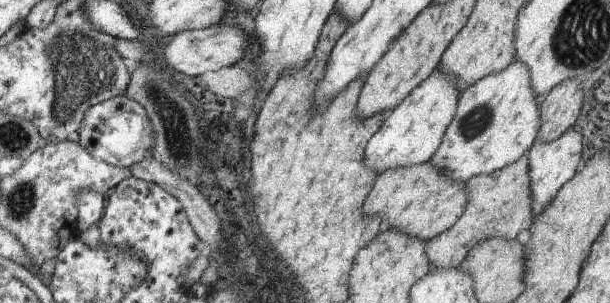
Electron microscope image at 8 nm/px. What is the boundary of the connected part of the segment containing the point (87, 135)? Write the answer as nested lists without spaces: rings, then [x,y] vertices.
[[[113,97],[92,106],[80,127],[79,142],[97,160],[128,169],[146,157],[150,159],[156,151],[156,135],[146,109],[138,101],[132,101],[128,97]]]

